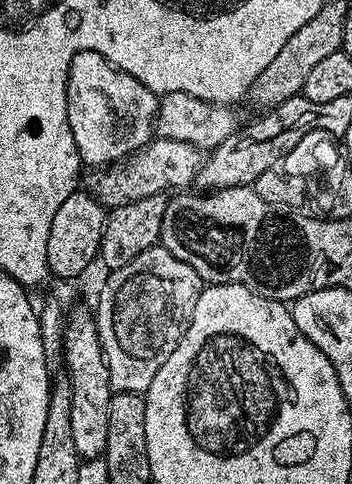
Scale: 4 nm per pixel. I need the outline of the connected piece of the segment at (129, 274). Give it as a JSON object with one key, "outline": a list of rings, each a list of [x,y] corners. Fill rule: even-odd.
{"outline":[[[161,244],[153,245],[148,251],[136,255],[132,263],[124,263],[124,267],[113,270],[109,276],[98,297],[96,320],[110,387],[116,393],[132,391],[145,394],[152,379],[156,379],[156,371],[164,367],[164,359],[172,355],[176,343],[186,329],[186,322],[192,319],[192,311],[196,307],[196,299],[202,294],[204,282],[196,271],[192,271],[192,267],[188,267],[188,263],[176,259],[176,255],[163,249]]]}

